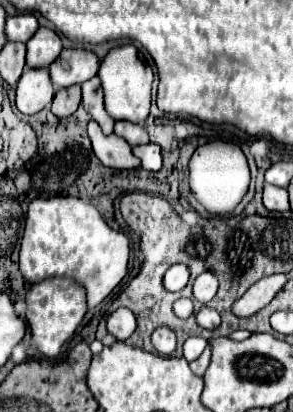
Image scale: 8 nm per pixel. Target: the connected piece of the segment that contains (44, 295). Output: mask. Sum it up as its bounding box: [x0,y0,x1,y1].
[25,277,87,359]

